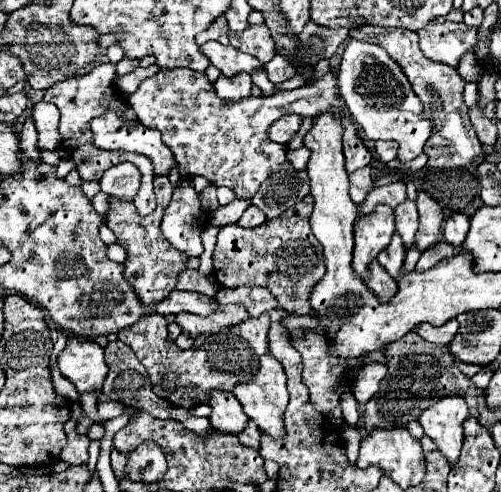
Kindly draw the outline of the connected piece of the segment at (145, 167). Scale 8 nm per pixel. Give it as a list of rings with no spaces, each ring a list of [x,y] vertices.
[[[102,64],[92,68],[92,72],[84,74],[84,76],[72,76],[64,82],[56,82],[52,88],[48,88],[44,92],[44,102],[52,102],[58,106],[60,110],[60,134],[62,134],[62,148],[68,150],[68,156],[74,160],[76,170],[80,172],[80,176],[88,182],[92,180],[100,180],[106,166],[116,166],[120,162],[132,162],[140,174],[142,174],[142,186],[134,198],[134,206],[138,208],[138,212],[150,214],[156,210],[156,198],[154,198],[154,190],[152,190],[152,182],[154,182],[154,170],[152,170],[152,162],[136,152],[110,152],[110,150],[100,150],[94,146],[92,140],[92,132],[90,132],[90,120],[104,114],[106,110],[116,110],[116,112],[126,112],[126,104],[124,104],[124,96],[118,92],[118,88],[114,86],[114,64]]]

